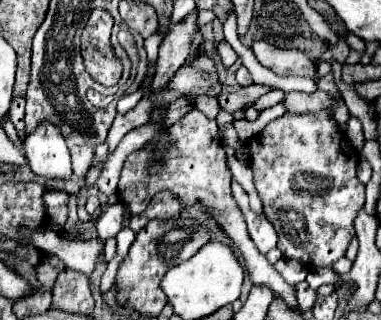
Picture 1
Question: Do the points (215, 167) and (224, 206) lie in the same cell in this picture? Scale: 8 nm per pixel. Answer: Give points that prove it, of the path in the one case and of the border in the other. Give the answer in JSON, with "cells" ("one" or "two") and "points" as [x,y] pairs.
{"cells":"one","points":[[216,187]]}

